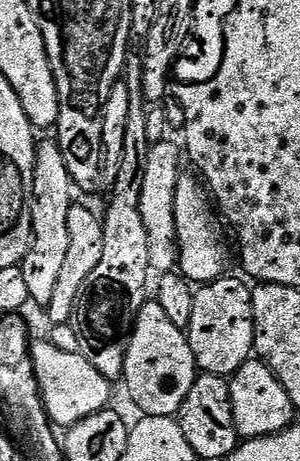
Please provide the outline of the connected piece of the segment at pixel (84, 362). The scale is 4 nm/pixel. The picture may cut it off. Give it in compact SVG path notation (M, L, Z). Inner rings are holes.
M48 338L35 339L30 345L30 353L38 379L38 391L42 394L42 405L46 407L51 425L62 430L71 428L76 422L103 411L109 405L106 403L110 400L111 381L106 380L96 366L92 366L89 355L57 349Z

